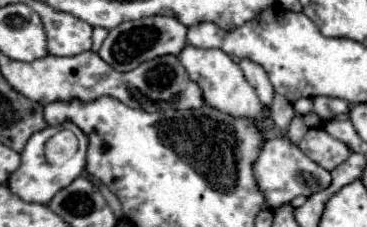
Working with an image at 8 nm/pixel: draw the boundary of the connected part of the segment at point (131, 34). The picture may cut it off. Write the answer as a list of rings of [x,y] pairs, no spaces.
[[[144,16],[140,20],[122,22],[116,28],[112,28],[98,54],[114,70],[130,72],[146,60],[166,54],[178,54],[186,46],[186,30],[188,28],[180,20],[174,20],[174,16]]]

